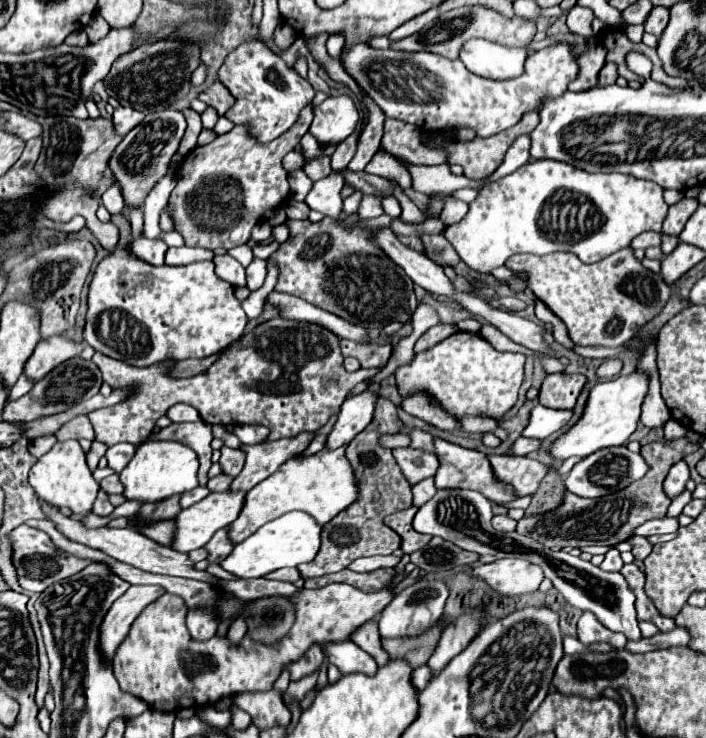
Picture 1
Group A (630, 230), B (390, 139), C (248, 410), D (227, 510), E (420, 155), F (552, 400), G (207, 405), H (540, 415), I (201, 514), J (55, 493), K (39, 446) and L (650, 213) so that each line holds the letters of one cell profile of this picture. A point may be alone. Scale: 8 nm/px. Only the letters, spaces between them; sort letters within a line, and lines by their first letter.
A L
B E
C G
D I
F
H
J
K

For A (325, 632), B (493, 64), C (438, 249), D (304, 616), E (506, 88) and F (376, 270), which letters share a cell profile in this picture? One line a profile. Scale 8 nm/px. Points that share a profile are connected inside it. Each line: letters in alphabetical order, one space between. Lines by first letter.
A D
B
C
E
F

